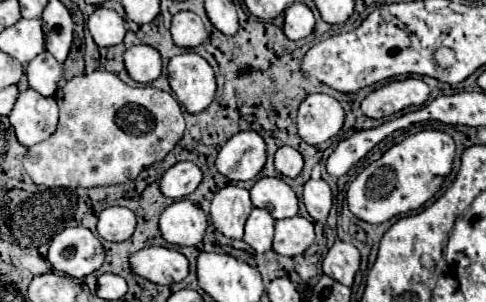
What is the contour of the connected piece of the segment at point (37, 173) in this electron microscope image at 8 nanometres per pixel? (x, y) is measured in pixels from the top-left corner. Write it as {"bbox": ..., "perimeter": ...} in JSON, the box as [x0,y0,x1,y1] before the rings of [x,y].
{"bbox":[23,70,185,188],"perimeter":[[[105,70],[69,80],[55,92],[55,100],[59,104],[57,130],[47,140],[31,146],[23,158],[31,180],[49,188],[95,188],[133,182],[143,170],[161,162],[185,132],[181,106],[171,94],[151,86],[129,86]]]}

